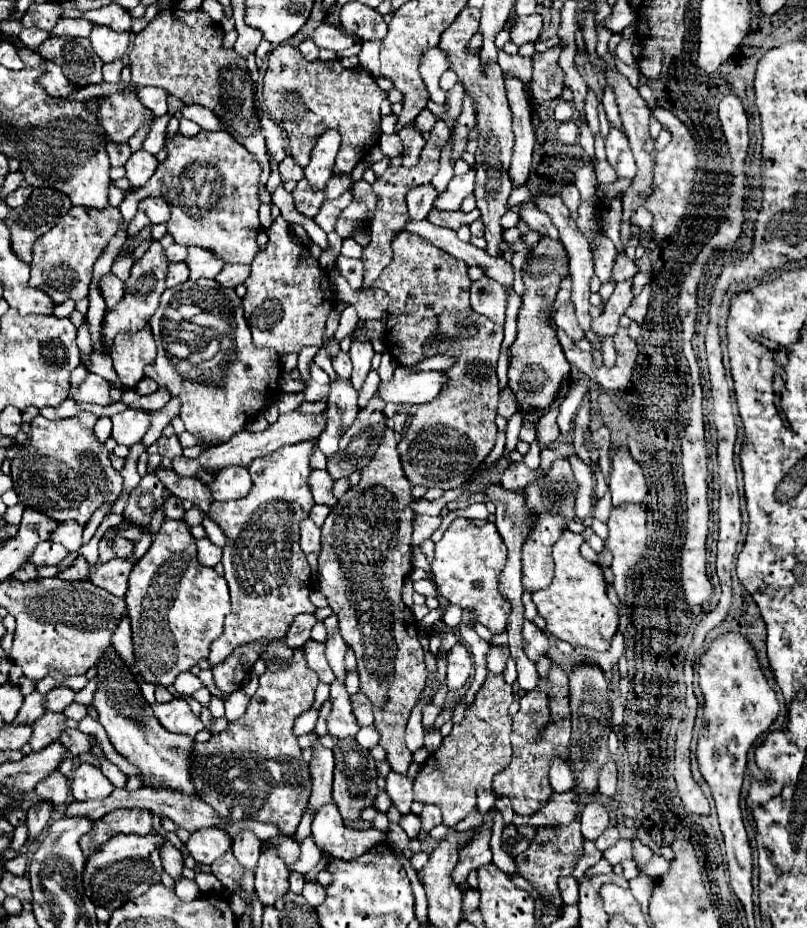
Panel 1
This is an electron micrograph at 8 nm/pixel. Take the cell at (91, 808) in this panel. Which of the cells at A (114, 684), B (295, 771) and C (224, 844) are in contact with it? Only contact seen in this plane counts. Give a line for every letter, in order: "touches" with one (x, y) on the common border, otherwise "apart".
A: touches (173, 792)
B: touches (213, 809)
C: touches (206, 827)

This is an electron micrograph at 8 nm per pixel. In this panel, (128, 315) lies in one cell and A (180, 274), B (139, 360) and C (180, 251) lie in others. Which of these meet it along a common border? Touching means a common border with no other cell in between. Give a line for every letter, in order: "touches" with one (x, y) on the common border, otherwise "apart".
A: touches (166, 275)
B: touches (126, 332)
C: touches (167, 256)

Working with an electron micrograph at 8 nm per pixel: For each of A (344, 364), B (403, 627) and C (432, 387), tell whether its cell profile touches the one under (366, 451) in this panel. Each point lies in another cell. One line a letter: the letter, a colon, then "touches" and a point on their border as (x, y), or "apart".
A: apart
B: touches (376, 449)
C: touches (381, 397)

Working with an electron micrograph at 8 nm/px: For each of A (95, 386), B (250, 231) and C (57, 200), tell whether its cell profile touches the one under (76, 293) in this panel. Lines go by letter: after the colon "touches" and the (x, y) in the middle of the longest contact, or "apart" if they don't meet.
A: apart
B: touches (121, 215)
C: touches (45, 233)

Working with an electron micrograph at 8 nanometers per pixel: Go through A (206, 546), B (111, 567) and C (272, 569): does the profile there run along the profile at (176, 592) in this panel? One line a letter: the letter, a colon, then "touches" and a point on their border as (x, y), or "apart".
A: touches (198, 559)
B: touches (128, 580)
C: touches (225, 616)

